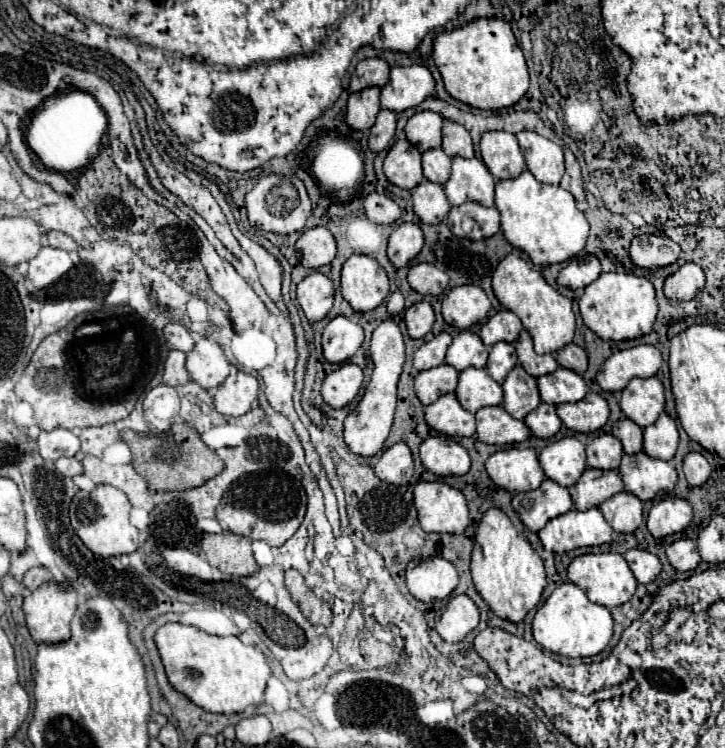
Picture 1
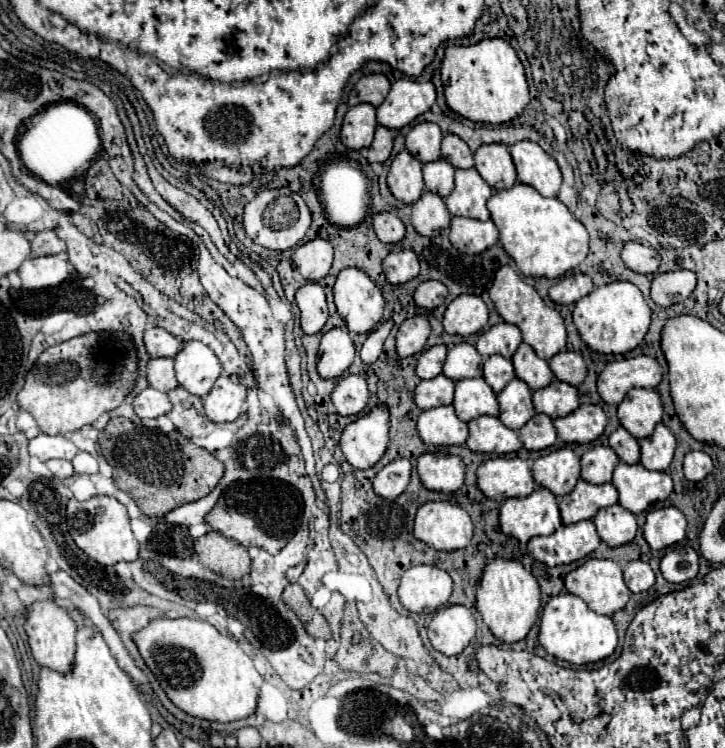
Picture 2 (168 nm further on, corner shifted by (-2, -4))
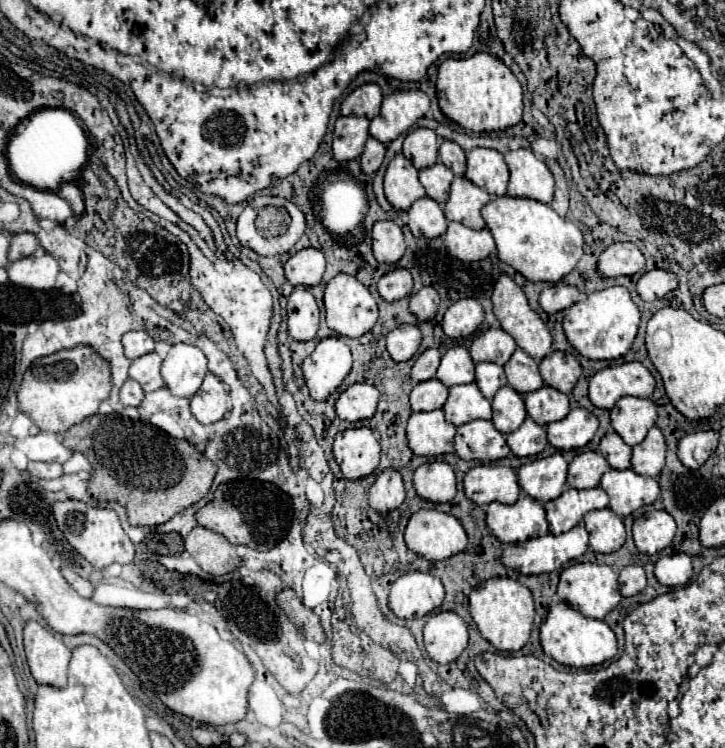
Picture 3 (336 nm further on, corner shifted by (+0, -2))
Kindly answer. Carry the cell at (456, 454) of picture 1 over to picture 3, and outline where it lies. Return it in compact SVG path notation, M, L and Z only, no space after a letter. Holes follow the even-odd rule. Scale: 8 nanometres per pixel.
M425 462L415 470L415 490L431 502L449 502L455 496L455 470L447 462Z

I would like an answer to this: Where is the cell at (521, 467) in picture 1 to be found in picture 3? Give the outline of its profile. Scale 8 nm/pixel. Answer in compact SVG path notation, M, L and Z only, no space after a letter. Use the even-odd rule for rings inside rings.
M477 464L465 474L463 486L465 496L475 504L513 504L521 494L517 472L511 466Z

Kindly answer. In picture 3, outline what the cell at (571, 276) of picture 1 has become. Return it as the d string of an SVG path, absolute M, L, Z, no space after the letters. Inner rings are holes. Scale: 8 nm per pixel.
M553 284L543 288L541 296L539 296L539 306L547 312L547 314L555 314L561 310L567 310L569 306L573 306L577 300L581 300L581 292L577 286L567 286L567 284Z

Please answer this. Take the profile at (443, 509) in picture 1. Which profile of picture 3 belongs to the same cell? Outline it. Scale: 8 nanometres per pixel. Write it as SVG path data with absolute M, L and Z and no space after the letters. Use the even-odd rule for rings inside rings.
M419 510L405 528L407 546L427 560L447 560L467 546L467 534L461 522L447 512Z

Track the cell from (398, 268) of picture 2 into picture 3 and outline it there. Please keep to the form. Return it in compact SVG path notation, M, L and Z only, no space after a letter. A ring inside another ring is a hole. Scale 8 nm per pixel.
M395 266L393 270L389 270L387 274L381 276L377 290L379 290L381 298L385 298L387 302L401 300L403 296L411 294L411 290L413 290L413 276L409 274L409 270Z

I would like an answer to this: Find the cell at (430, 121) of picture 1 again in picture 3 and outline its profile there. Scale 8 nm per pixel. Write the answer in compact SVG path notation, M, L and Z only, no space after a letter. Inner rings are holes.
M415 128L405 136L403 154L417 170L437 162L437 134L431 128Z

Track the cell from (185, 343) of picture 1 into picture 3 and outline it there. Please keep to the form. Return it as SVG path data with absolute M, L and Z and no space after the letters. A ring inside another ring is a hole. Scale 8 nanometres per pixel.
M135 330L135 332L127 332L123 336L123 346L125 346L125 356L135 360L139 356L145 356L149 352L155 352L155 344L157 340L153 340L145 330Z

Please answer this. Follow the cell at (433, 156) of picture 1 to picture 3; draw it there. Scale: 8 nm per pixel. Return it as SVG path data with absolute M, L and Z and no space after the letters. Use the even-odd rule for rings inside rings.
M437 162L437 164L429 166L429 168L419 170L419 180L421 180L427 196L431 196L441 206L447 202L453 172L443 162Z

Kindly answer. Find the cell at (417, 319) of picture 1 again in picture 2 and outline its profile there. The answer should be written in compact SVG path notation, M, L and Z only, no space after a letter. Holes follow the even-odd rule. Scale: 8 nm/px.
M413 316L413 318L405 320L399 326L397 340L395 340L399 358L407 358L407 356L413 356L413 354L421 352L425 348L429 332L431 332L431 326L429 326L429 322L425 318Z

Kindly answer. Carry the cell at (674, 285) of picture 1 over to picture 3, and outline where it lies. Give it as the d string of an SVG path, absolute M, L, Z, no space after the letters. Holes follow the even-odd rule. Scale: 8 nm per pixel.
M651 270L645 272L639 282L637 282L637 292L641 296L641 300L645 302L653 302L657 298L665 298L671 290L675 290L679 286L679 278L673 272L667 270Z

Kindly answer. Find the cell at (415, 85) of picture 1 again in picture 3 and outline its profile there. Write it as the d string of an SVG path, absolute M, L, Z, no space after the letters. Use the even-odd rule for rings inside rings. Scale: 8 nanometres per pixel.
M395 90L383 98L381 114L371 120L369 134L389 144L407 132L429 110L429 96L423 90Z

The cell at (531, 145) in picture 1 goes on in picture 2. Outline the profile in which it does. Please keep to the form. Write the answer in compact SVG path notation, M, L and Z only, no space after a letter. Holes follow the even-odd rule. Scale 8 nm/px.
M523 140L511 146L517 180L533 186L541 196L553 198L561 188L561 170L557 162L535 142Z

